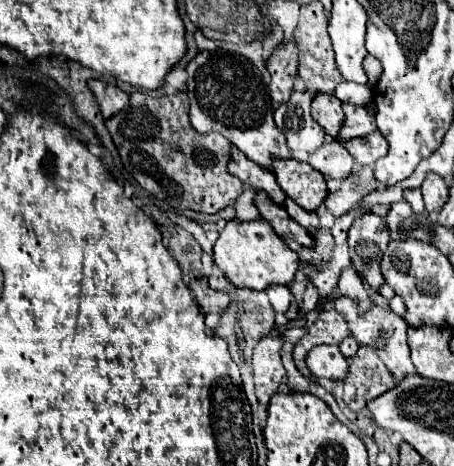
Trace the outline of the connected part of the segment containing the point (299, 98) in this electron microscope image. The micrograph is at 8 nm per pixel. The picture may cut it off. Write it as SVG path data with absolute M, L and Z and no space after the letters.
M293 92L291 98L275 110L275 124L285 134L293 152L315 152L323 140L323 128L311 118L311 102L315 92Z

